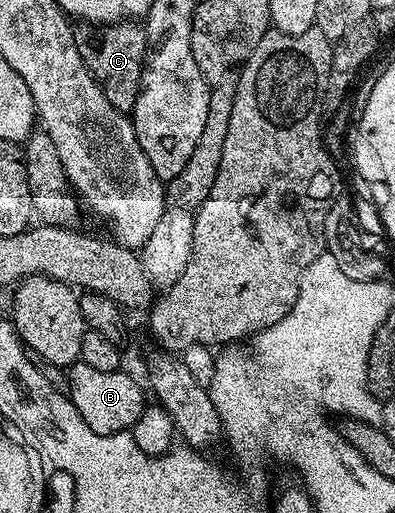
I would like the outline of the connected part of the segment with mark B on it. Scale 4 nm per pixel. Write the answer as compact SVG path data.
M82 360L67 366L66 395L74 403L76 416L81 417L90 427L90 431L98 435L114 435L131 430L134 422L140 418L142 411L146 408L145 390L142 385L140 390L139 383L130 374L124 372L97 371Z

